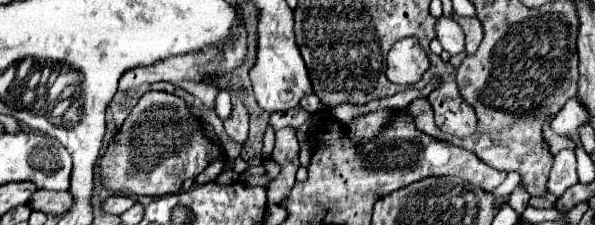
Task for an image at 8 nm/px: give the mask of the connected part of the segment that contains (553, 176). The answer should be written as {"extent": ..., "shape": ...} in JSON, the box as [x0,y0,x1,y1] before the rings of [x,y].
{"extent":[548,149,578,197],"shape":[[[564,149],[554,157],[554,167],[548,179],[548,191],[554,193],[556,197],[562,197],[564,191],[576,183],[578,183],[576,155],[572,149]]]}

